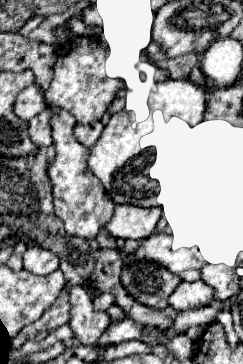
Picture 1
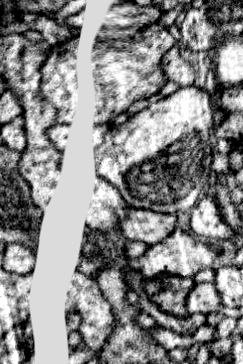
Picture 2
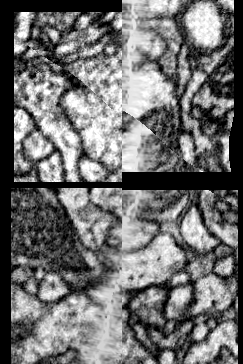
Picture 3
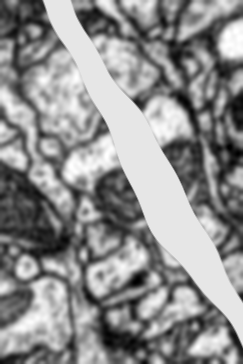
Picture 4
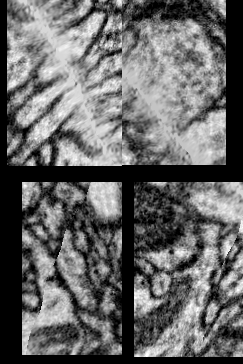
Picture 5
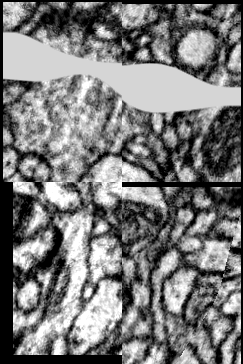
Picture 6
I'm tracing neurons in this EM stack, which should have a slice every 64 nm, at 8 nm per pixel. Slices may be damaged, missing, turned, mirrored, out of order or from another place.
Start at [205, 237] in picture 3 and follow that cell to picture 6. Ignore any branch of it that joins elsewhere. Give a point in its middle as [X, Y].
[176, 292]

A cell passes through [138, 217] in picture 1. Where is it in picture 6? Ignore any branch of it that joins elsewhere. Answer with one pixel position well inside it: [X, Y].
[107, 259]

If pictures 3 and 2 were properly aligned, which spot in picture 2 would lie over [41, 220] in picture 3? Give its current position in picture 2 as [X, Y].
[0, 190]

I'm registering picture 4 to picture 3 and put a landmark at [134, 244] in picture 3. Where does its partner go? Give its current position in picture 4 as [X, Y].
[115, 246]

